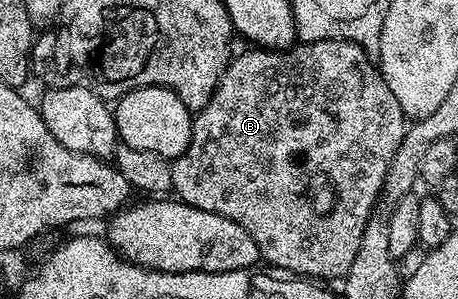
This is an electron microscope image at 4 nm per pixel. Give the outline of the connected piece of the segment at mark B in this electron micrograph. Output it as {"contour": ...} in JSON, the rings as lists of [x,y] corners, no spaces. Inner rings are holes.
{"contour":[[[306,41],[293,44],[291,49],[283,51],[248,47],[245,53],[237,52],[229,61],[210,103],[206,103],[206,107],[202,107],[193,116],[190,143],[182,156],[171,162],[171,192],[190,207],[198,207],[226,219],[234,219],[234,223],[243,227],[246,235],[250,235],[250,239],[258,243],[261,258],[265,262],[268,260],[273,265],[273,270],[299,275],[304,279],[336,276],[344,279],[358,253],[363,229],[376,208],[377,201],[381,199],[383,181],[390,170],[391,160],[402,143],[405,130],[406,118],[402,107],[398,107],[398,99],[394,99],[394,91],[390,91],[386,79],[380,74],[377,62],[355,41]]]}

